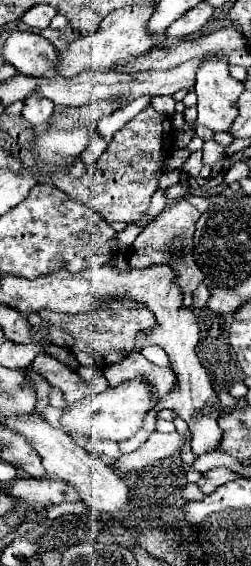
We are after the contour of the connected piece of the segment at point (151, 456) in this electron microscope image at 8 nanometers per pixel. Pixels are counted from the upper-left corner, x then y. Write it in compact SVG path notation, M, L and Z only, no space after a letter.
M156 431L147 438L147 442L139 450L135 450L127 456L121 456L117 460L117 470L121 474L135 472L139 468L145 468L161 458L167 458L167 456L179 452L181 446L183 446L183 438L179 434L167 436L167 434Z

